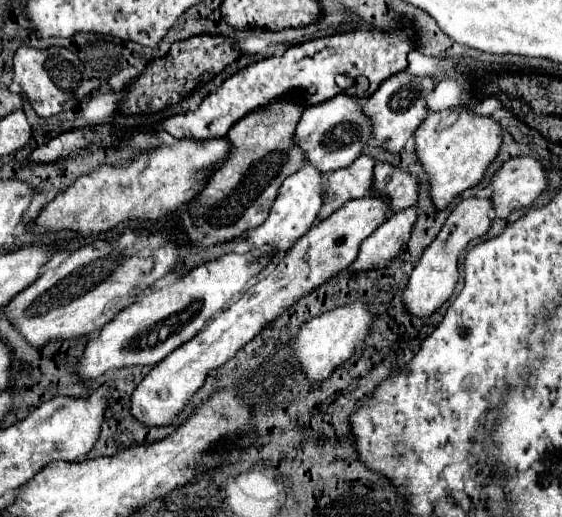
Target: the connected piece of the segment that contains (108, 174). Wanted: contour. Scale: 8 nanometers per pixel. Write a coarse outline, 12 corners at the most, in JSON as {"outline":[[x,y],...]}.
{"outline":[[227,139],[101,165],[47,203],[39,233],[105,233],[197,197]]}

